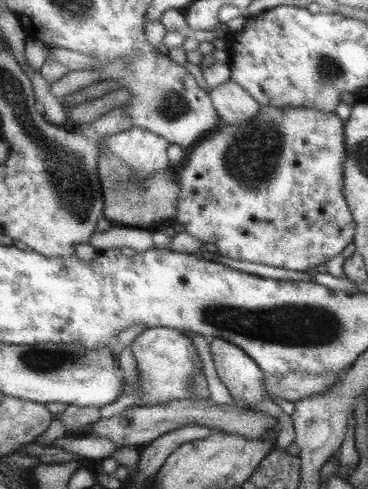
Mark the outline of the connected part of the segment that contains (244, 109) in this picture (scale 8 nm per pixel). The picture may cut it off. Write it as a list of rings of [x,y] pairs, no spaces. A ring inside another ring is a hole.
[[[232,79],[210,90],[209,95],[220,115],[221,122],[227,125],[247,123],[257,117],[262,108],[252,95]]]

